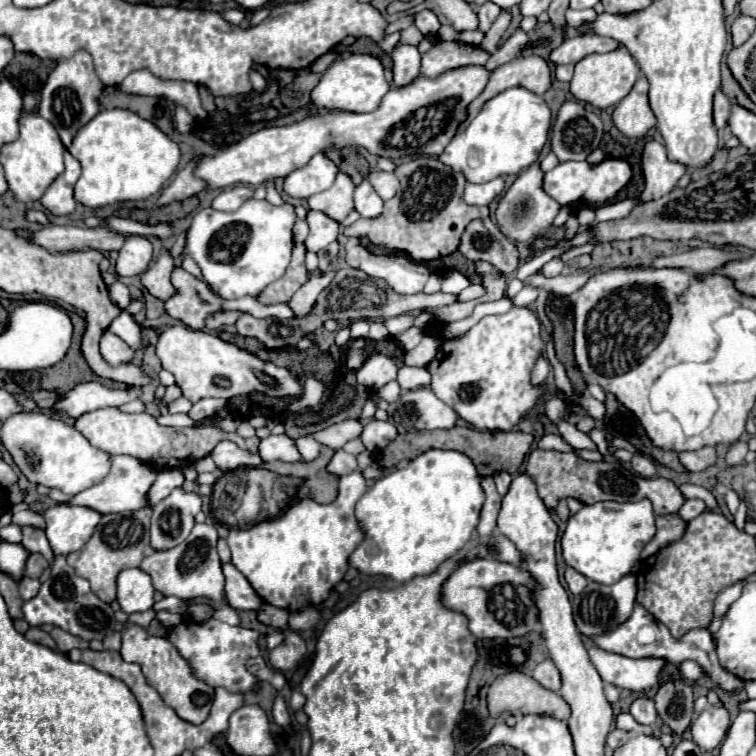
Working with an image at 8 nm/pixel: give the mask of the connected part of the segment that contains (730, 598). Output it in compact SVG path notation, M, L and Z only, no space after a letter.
M744 581L740 583L734 583L730 587L726 587L718 597L716 597L716 603L714 603L714 617L712 617L712 623L710 623L710 633L714 637L714 633L718 631L720 623L722 623L722 615L726 615L726 611L730 609L730 605L740 597L742 593L742 587L744 587Z

